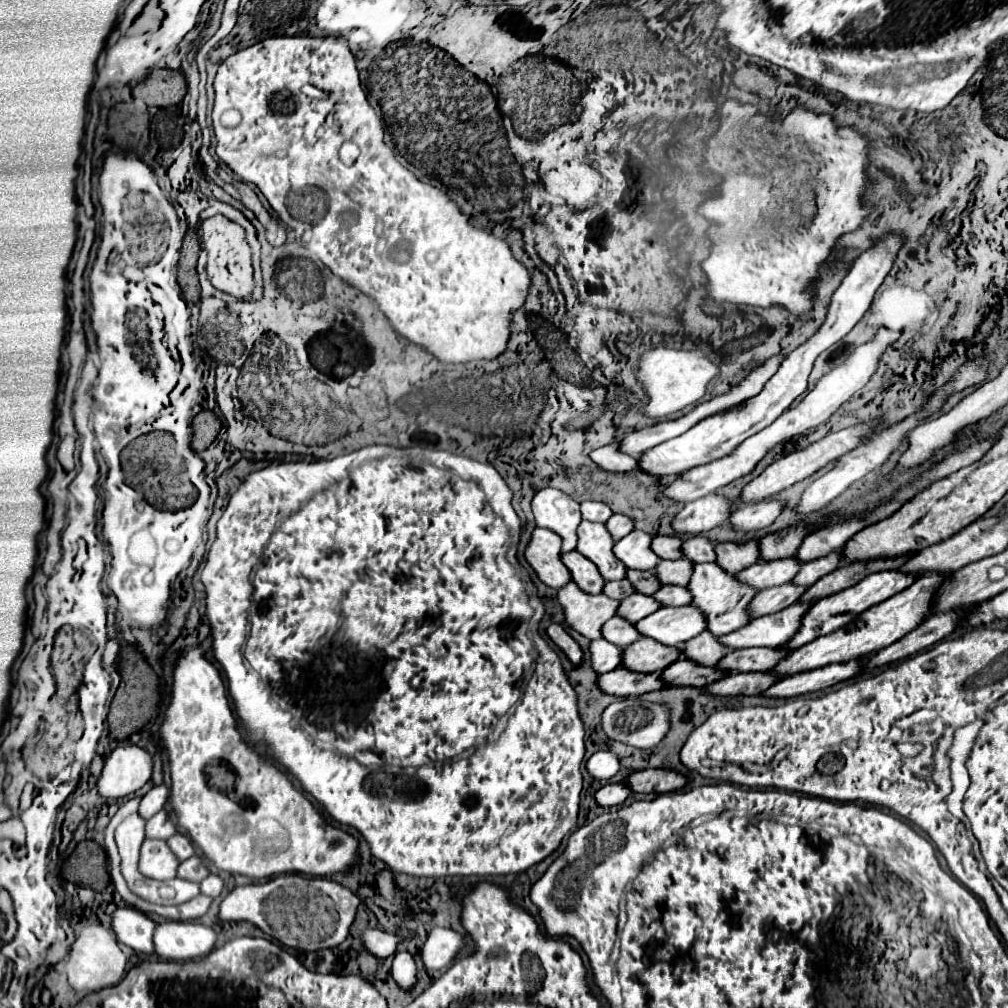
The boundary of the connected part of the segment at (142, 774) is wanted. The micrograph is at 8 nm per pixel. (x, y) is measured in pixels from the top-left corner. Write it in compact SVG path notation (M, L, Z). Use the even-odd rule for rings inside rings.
M119 745L107 759L99 779L103 797L125 797L141 789L153 775L153 757L137 745Z

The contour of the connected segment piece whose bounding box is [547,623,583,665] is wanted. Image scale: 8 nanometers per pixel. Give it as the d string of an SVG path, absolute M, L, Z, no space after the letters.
M551 623L551 625L547 627L547 635L565 651L565 655L569 657L569 661L571 661L573 665L581 665L581 663L583 663L583 651L581 651L579 643L565 631L563 625Z

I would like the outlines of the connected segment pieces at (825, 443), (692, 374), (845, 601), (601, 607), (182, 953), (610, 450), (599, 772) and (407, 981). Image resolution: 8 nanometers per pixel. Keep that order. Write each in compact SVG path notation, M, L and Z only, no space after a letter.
M863 423L863 425L857 425L857 427L849 427L849 429L843 429L843 431L837 431L837 433L829 433L827 437L823 437L821 441L805 447L805 449L799 449L795 453L789 453L777 461L773 461L757 479L753 479L745 489L743 489L743 495L741 499L745 503L755 503L755 501L763 501L763 499L769 499L773 495L777 495L779 491L791 487L793 483L797 481L803 481L807 477L811 477L815 471L819 471L823 465L827 465L829 461L837 461L843 453L851 451L853 445L859 445L861 443L861 437L863 435L869 435L873 431L873 423Z
M665 347L643 353L637 367L637 377L645 385L645 393L649 397L643 413L656 420L666 419L669 415L685 409L687 405L699 403L705 395L707 383L719 373L715 363L707 361L707 357L703 357L703 353L699 351L679 351Z
M881 571L881 573L873 573L871 577L865 577L863 581L859 581L859 585L853 585L851 589L845 589L843 593L835 593L831 597L819 599L811 607L811 613L807 613L807 617L803 617L803 629L799 629L799 633L787 643L787 649L799 649L799 645L807 645L807 641L813 641L815 637L823 637L827 633L833 633L835 629L841 629L841 625L849 625L851 621L855 621L855 617L859 617L859 613L863 613L871 605L877 605L879 601L887 601L887 597L893 597L895 593L907 589L909 585L915 583L915 579L917 579L915 573Z
M573 581L559 589L559 603L565 607L567 623L589 639L603 637L603 625L617 615L619 601L603 595L591 595L579 589Z
M161 921L155 931L155 953L169 961L187 961L209 955L217 943L213 927L195 921Z
M619 441L591 451L589 457L607 471L633 471L633 469L637 469L637 463L639 463L639 457L633 457L633 455L627 455L621 451Z
M597 751L589 761L587 761L587 771L595 779L611 779L615 773L621 769L621 761L613 751Z
M399 951L395 955L391 975L401 989L405 989L405 991L413 989L413 985L417 983L417 965L415 965L415 959L411 957L411 953Z

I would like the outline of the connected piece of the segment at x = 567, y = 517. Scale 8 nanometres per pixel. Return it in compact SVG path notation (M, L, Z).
M547 487L533 497L533 515L537 527L551 529L563 539L563 553L577 549L577 527L581 523L581 509L567 493Z

